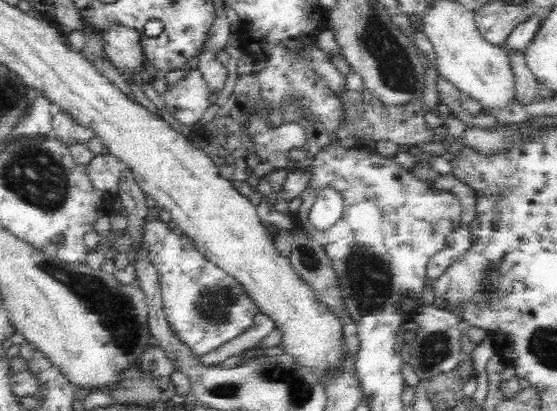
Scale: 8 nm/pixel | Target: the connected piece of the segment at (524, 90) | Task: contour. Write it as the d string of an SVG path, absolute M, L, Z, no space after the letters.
M512 48L506 52L510 71L514 76L516 99L524 104L534 102L539 98L538 82L534 74L528 69L528 65L525 62L525 52L513 50Z

